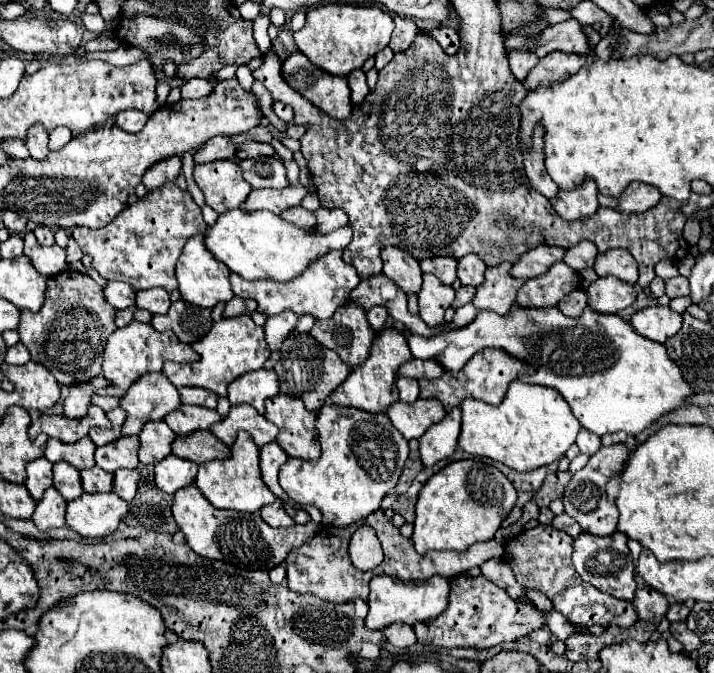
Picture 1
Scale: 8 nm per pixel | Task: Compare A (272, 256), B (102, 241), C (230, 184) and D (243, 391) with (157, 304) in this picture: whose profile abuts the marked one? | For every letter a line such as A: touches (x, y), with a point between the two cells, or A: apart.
A: apart
B: touches (155, 286)
C: apart
D: apart

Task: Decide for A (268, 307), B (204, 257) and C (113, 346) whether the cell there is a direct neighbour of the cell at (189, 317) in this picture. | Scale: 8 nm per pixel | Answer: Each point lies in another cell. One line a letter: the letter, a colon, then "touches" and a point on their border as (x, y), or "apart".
A: apart
B: touches (196, 305)
C: touches (173, 332)

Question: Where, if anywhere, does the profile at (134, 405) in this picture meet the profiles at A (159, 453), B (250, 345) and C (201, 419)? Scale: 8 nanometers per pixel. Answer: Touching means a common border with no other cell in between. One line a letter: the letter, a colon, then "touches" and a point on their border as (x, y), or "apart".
A: touches (148, 422)
B: touches (169, 381)
C: touches (172, 412)

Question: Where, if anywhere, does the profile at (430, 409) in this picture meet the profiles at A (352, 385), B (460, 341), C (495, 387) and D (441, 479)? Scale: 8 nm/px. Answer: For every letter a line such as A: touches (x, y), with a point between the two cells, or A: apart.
A: touches (390, 404)
B: apart
C: touches (437, 400)
D: apart

